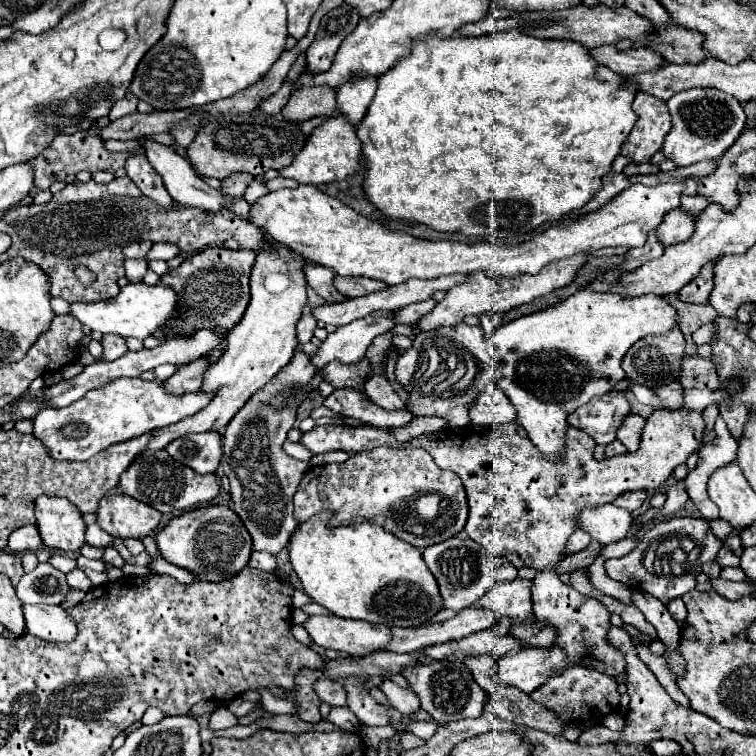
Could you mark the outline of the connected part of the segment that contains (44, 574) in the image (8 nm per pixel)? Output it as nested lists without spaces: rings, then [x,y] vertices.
[[[38,563],[38,567],[32,573],[26,573],[16,585],[16,593],[22,603],[60,605],[68,591],[70,587],[66,583],[66,575],[50,563]]]

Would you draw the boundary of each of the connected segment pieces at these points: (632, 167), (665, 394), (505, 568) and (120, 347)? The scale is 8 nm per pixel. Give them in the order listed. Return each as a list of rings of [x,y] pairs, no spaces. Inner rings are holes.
[[[630,163],[624,173],[658,173],[660,169],[654,165],[654,163]]]
[[[678,381],[658,387],[656,393],[658,393],[658,397],[662,399],[662,403],[668,409],[682,409],[682,405],[684,405],[684,391],[682,391],[682,385]]]
[[[502,561],[502,571],[498,571],[496,573],[496,581],[512,581],[512,579],[516,579],[516,567],[510,563],[510,561]]]
[[[104,335],[102,345],[104,345],[104,361],[114,361],[128,351],[124,337],[116,337],[116,335]]]

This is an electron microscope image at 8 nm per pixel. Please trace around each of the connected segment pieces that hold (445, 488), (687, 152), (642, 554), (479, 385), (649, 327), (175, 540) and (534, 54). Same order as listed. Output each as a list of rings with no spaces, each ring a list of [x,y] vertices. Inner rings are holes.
[[[376,447],[352,455],[346,463],[312,467],[300,481],[298,491],[294,495],[294,515],[298,523],[304,523],[322,509],[336,511],[336,517],[332,519],[334,525],[374,521],[418,549],[426,549],[434,543],[454,537],[458,531],[464,529],[468,519],[468,501],[460,477],[456,477],[456,473],[452,471],[440,469],[432,461],[430,453],[424,449],[396,449],[396,447]],[[428,493],[438,493],[442,499],[448,499],[452,503],[452,511],[442,511],[442,515],[436,515],[436,525],[424,525],[424,523],[420,523],[420,527],[410,527],[408,523],[392,525],[392,521],[396,521],[398,515],[402,517],[402,513],[408,511],[412,513],[416,499]]]
[[[686,89],[670,97],[666,105],[672,117],[672,129],[664,137],[662,153],[680,167],[706,159],[720,159],[746,125],[746,113],[736,97],[716,89]]]
[[[672,517],[668,521],[660,521],[650,527],[640,545],[618,559],[608,559],[604,563],[610,579],[616,579],[630,589],[640,589],[642,593],[650,593],[662,603],[668,603],[696,587],[696,575],[702,571],[702,565],[714,561],[720,551],[718,537],[712,535],[706,519],[696,517]]]
[[[460,323],[456,327],[440,327],[428,333],[418,333],[412,347],[404,351],[396,363],[396,381],[408,393],[406,411],[414,417],[436,415],[444,417],[450,427],[470,425],[468,405],[484,389],[484,365],[488,365],[488,353],[484,353],[484,335],[480,327]],[[440,367],[448,367],[448,375],[436,375]]]
[[[582,289],[558,305],[500,325],[486,341],[486,349],[492,349],[490,357],[494,359],[498,373],[494,381],[504,389],[506,397],[516,407],[518,423],[526,429],[530,441],[544,457],[560,461],[566,445],[568,415],[580,405],[586,405],[592,397],[602,397],[612,391],[614,385],[624,379],[624,369],[620,367],[622,357],[638,339],[668,333],[676,325],[678,311],[666,301],[666,297],[656,297],[654,293],[644,297],[620,297],[620,293],[596,293],[592,289]]]
[[[224,505],[202,507],[174,517],[162,531],[156,533],[154,539],[160,555],[168,563],[188,569],[200,581],[226,581],[234,577],[248,565],[252,553],[250,533],[244,529],[240,517]]]
[[[516,29],[494,35],[488,33],[484,37],[420,37],[412,41],[410,53],[406,57],[398,59],[394,67],[378,77],[374,101],[358,125],[356,133],[362,141],[362,155],[368,161],[364,191],[386,217],[424,223],[436,231],[462,231],[466,235],[486,235],[492,241],[512,241],[512,237],[522,237],[542,223],[564,219],[576,209],[582,209],[596,195],[596,191],[602,187],[602,175],[610,171],[612,161],[620,155],[620,149],[638,119],[632,111],[636,93],[636,85],[626,85],[624,77],[612,73],[612,69],[606,65],[592,61],[592,57],[588,57],[588,49],[576,45],[574,41],[540,41],[538,37],[528,37]]]

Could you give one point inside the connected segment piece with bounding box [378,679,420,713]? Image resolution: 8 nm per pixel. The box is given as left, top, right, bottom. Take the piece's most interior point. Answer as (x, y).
(405, 701)

